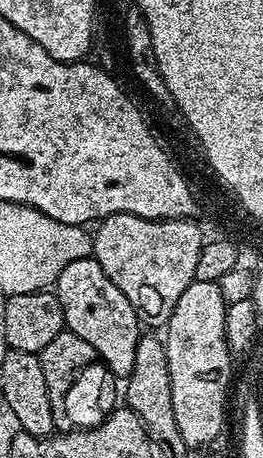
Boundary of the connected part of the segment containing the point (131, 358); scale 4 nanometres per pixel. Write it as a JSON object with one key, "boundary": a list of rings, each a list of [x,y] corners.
{"boundary":[[[88,257],[65,265],[53,284],[53,291],[60,301],[66,330],[81,337],[81,341],[89,341],[89,345],[97,349],[101,361],[111,370],[112,376],[130,375],[137,361],[141,320],[133,305],[129,305],[129,297],[125,297],[125,293],[121,293],[109,277],[105,277],[105,269],[101,269],[99,262]]]}

